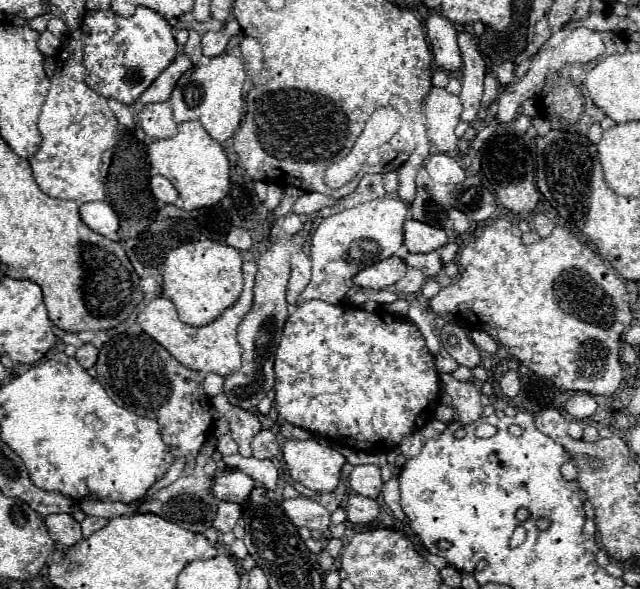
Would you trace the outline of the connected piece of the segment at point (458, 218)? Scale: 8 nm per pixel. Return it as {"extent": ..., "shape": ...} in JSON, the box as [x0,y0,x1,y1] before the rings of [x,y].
{"extent":[410,166,470,232],"shape":[[[422,166],[416,176],[416,198],[410,202],[412,220],[424,222],[436,228],[444,228],[444,230],[454,230],[454,232],[468,230],[470,218],[456,208],[446,208],[440,202],[436,202],[428,194],[428,184],[432,184],[432,180]]]}

